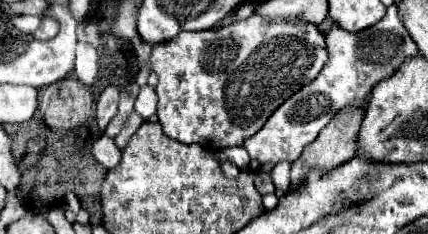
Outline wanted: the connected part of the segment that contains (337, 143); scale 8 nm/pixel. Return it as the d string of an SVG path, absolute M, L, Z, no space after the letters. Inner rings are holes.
M361 106L361 110L345 108L341 114L337 114L337 118L333 118L333 122L329 122L329 126L325 130L321 130L321 134L309 146L305 146L301 158L297 158L297 162L293 162L291 188L299 186L305 180L307 172L313 170L313 168L321 168L323 172L329 172L335 166L341 166L343 162L351 160L357 152L357 130L361 128L361 118L363 116L365 116L365 106Z

